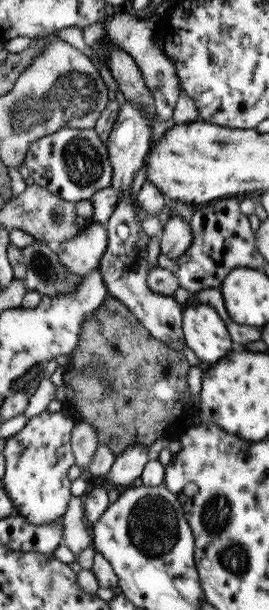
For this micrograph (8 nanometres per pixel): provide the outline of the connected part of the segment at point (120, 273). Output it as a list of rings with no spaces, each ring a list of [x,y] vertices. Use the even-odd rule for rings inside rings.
[[[124,192],[119,196],[113,213],[105,222],[107,243],[103,255],[99,260],[98,270],[101,272],[106,290],[114,299],[118,299],[142,323],[142,326],[157,339],[165,342],[176,352],[184,344],[181,331],[182,305],[174,301],[173,297],[162,296],[150,292],[146,286],[146,244],[148,235],[142,230],[140,216],[134,196]]]

